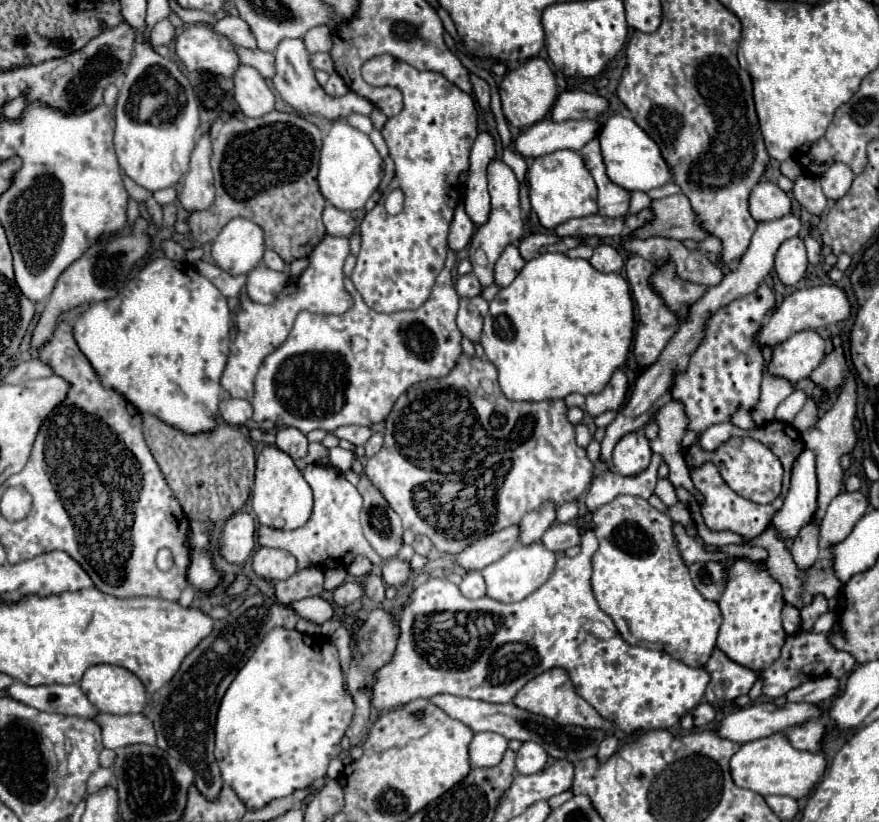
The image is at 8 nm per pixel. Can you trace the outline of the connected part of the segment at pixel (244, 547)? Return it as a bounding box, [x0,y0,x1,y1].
[220,511,256,563]

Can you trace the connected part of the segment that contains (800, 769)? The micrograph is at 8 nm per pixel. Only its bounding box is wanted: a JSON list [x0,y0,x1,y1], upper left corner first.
[730,733,826,799]

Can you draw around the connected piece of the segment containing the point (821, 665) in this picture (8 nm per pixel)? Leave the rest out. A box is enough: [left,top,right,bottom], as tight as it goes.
[760,595,856,699]

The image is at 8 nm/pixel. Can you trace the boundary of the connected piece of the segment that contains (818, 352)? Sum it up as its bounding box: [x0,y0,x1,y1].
[766,331,824,383]

